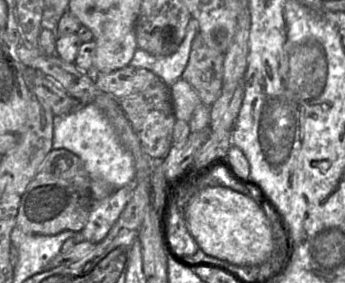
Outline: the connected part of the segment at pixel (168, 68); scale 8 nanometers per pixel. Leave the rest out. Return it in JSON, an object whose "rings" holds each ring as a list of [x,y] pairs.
{"rings":[[[192,17],[187,24],[186,34],[174,53],[166,56],[157,56],[137,48],[129,65],[152,71],[166,85],[170,86],[181,78],[188,62],[191,43],[197,32],[198,22]]]}

